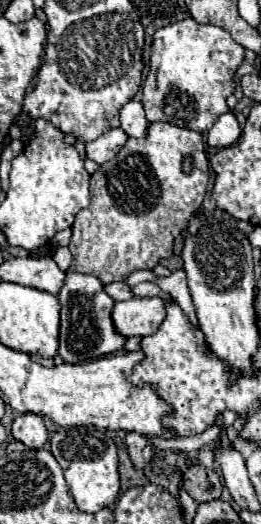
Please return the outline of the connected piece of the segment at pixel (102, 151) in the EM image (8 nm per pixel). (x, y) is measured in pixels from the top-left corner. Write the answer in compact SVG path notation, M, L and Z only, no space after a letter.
M111 128L109 132L101 134L97 140L85 144L87 150L87 158L97 162L97 164L105 164L109 162L127 142L127 134L121 128Z

